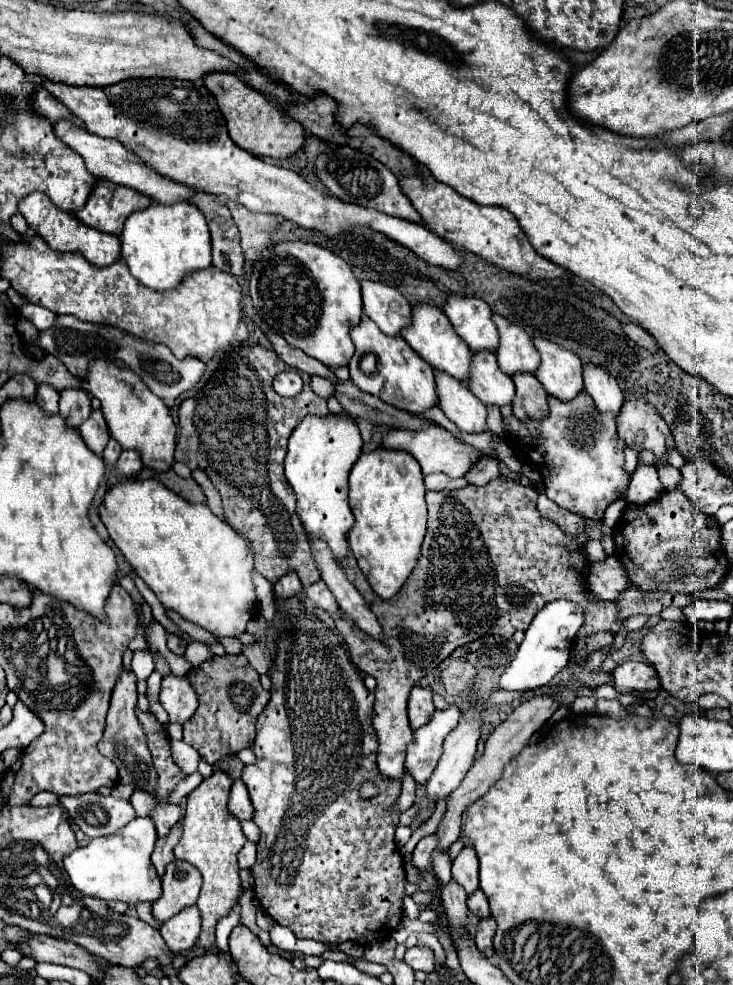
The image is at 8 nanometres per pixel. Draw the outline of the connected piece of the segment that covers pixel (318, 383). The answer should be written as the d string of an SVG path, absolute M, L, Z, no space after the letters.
M323 377L311 379L311 387L313 387L313 391L315 391L317 395L321 395L323 399L329 399L329 397L333 395L333 385L331 385L331 381L325 381Z

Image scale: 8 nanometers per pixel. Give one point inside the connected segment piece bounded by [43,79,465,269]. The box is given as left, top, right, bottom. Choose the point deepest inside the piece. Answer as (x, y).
(175, 126)

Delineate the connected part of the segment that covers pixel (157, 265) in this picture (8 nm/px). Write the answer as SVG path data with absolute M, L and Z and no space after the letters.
M151 203L145 211L125 221L119 239L121 259L127 263L131 275L155 291L175 289L189 273L211 265L211 235L205 217L193 203Z

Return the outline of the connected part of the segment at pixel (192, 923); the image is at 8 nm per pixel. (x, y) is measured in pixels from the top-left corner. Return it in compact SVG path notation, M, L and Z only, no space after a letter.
M193 905L171 917L167 923L163 923L161 935L169 951L177 953L177 951L187 951L195 945L199 929L201 929L201 915L199 909Z

